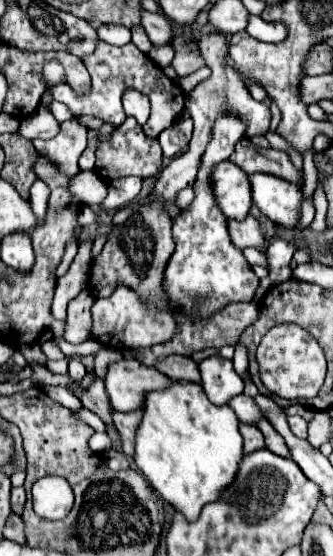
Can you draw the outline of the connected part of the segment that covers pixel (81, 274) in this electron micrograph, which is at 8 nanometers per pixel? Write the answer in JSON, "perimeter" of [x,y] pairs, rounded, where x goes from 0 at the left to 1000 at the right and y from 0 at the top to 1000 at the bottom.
{"perimeter":[[[285,430],[258,432],[240,439],[234,457],[210,478],[210,486],[174,500],[168,511],[168,529],[162,529],[162,547],[156,547],[156,565],[174,576],[198,572],[198,550],[204,543],[258,518],[264,511],[264,486],[270,486],[270,468],[276,468],[276,439]]]}

